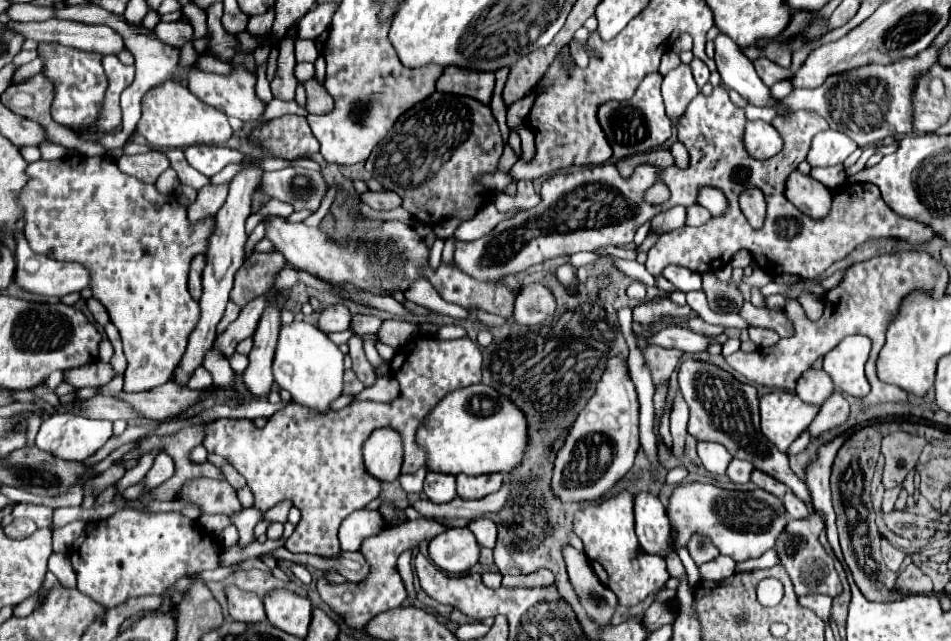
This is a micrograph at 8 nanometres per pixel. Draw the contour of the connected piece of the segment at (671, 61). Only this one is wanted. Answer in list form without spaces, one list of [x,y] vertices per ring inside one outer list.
[[[672,50],[665,52],[665,55],[661,58],[659,72],[665,76],[669,71],[678,67],[681,64],[679,55]]]

